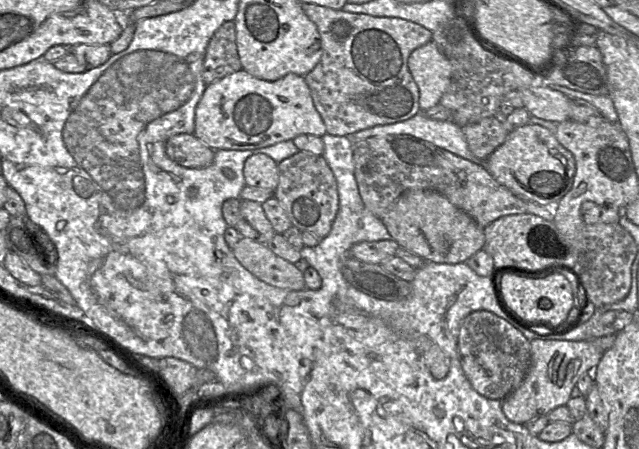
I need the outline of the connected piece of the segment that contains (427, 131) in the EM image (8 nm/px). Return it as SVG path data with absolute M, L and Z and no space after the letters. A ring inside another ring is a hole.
M421 110L405 121L378 125L344 136L353 141L385 135L411 135L474 163L484 164L485 161L478 159L470 151L461 127L452 120L430 119Z

